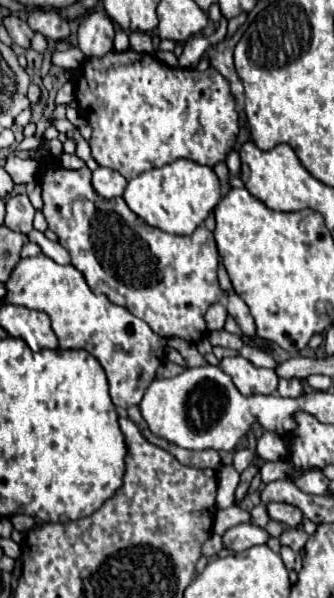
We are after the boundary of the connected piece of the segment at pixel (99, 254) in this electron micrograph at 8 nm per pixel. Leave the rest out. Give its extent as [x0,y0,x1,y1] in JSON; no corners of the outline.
[39,156,221,344]

